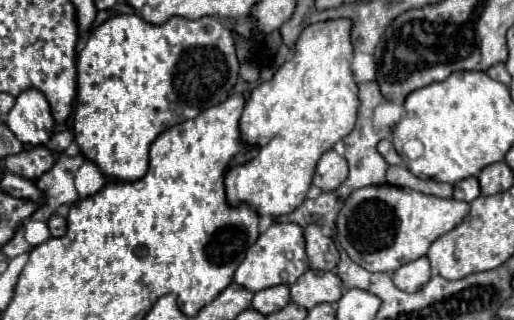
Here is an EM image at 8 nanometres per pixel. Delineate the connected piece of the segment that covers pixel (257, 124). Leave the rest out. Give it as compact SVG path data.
M325 20L299 34L291 60L269 82L261 82L245 104L239 122L241 140L259 146L259 156L227 172L225 192L231 206L247 202L259 216L281 216L293 212L305 200L321 154L355 126L359 88L351 62L351 20Z

